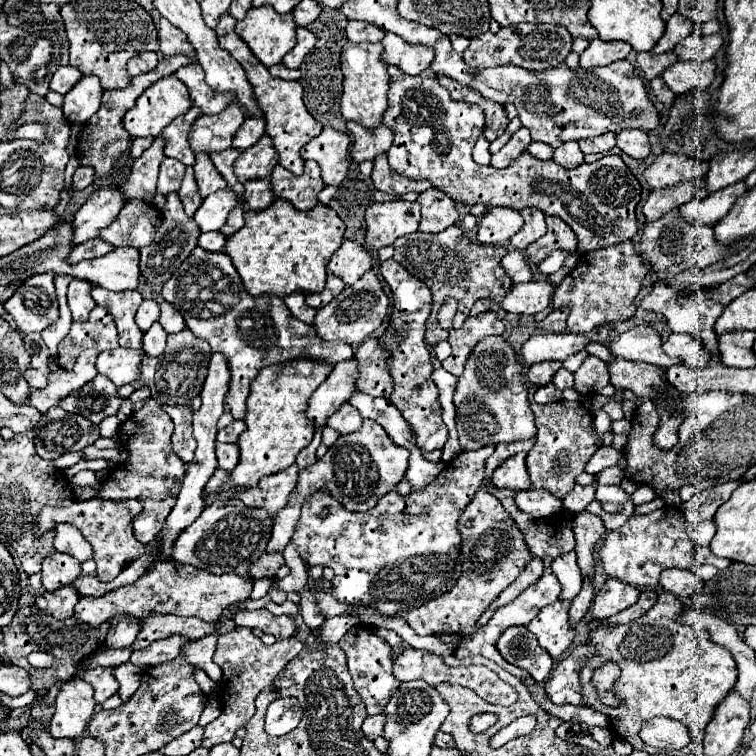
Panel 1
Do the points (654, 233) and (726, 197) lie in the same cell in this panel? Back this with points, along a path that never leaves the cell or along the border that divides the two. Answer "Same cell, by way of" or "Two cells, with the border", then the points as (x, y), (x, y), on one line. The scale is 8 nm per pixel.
Two cells, with the border (680, 208), (681, 215), (685, 219), (687, 219), (687, 221), (690, 221), (691, 223), (698, 223), (701, 225), (713, 226)

